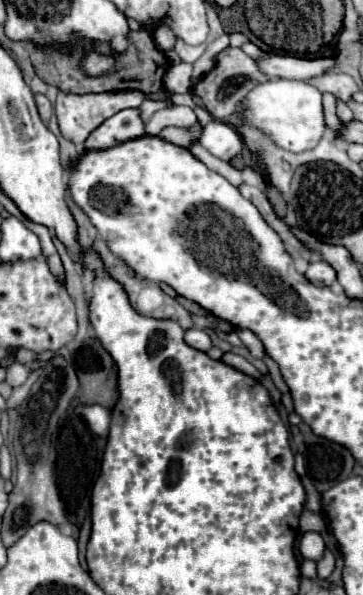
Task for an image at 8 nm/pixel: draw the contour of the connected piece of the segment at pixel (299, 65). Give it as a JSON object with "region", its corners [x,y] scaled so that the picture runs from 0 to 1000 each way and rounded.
{"region":[[[747,92],[741,99],[708,103],[719,119],[741,129],[774,129],[774,133],[818,133],[818,136],[851,136],[862,129],[895,126],[906,116],[917,116],[934,106],[934,96],[873,96],[873,99],[840,99],[818,92]]]}

